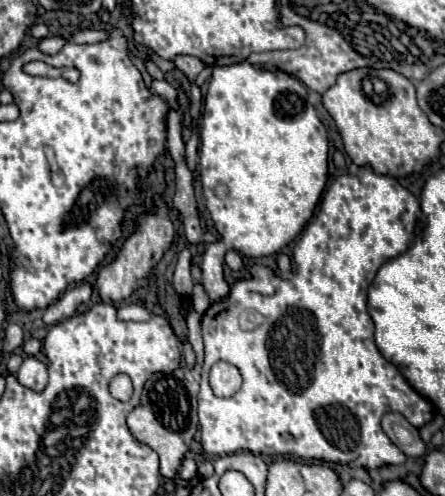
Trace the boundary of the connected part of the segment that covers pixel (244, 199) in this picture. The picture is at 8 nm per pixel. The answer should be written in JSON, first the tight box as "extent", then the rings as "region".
{"extent":[199,61,328,303],"region":[[[247,61],[229,67],[213,67],[205,95],[199,149],[205,205],[219,233],[219,239],[207,245],[203,255],[203,287],[209,293],[211,303],[229,293],[223,279],[223,257],[229,249],[249,257],[267,257],[279,253],[279,249],[287,247],[303,231],[327,186],[328,155],[327,131],[319,121],[315,107],[307,103],[307,89],[299,79],[283,71],[271,73],[255,69]]]}

